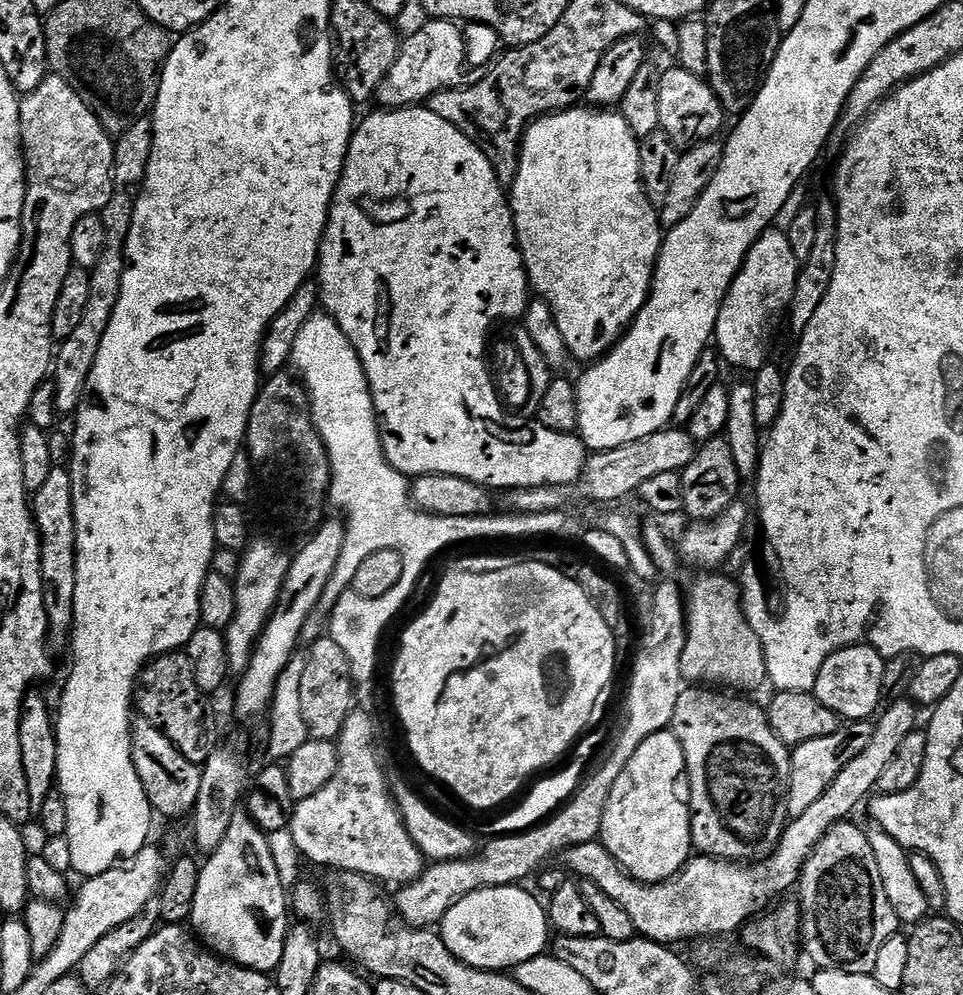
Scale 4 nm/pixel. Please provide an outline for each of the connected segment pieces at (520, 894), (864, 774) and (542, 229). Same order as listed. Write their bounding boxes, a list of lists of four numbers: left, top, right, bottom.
[[438,886,550,970],[562,699,918,946],[510,106,662,362]]

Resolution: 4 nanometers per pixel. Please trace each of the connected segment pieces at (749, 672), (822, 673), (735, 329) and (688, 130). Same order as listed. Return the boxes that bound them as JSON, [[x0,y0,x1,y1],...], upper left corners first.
[[682,574,768,694],[811,644,885,721],[714,228,800,370],[658,66,726,150]]

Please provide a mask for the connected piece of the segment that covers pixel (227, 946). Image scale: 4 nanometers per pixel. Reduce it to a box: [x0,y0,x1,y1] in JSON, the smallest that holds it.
[191,814,290,973]

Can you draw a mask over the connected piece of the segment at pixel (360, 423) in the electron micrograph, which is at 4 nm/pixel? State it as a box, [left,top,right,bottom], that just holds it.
[291,310,436,617]

